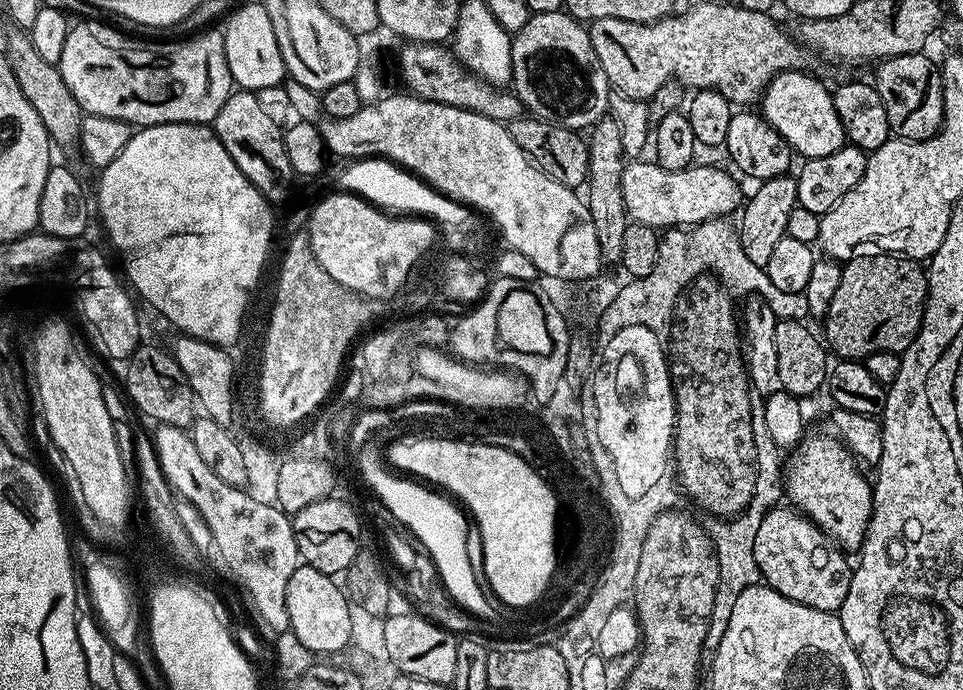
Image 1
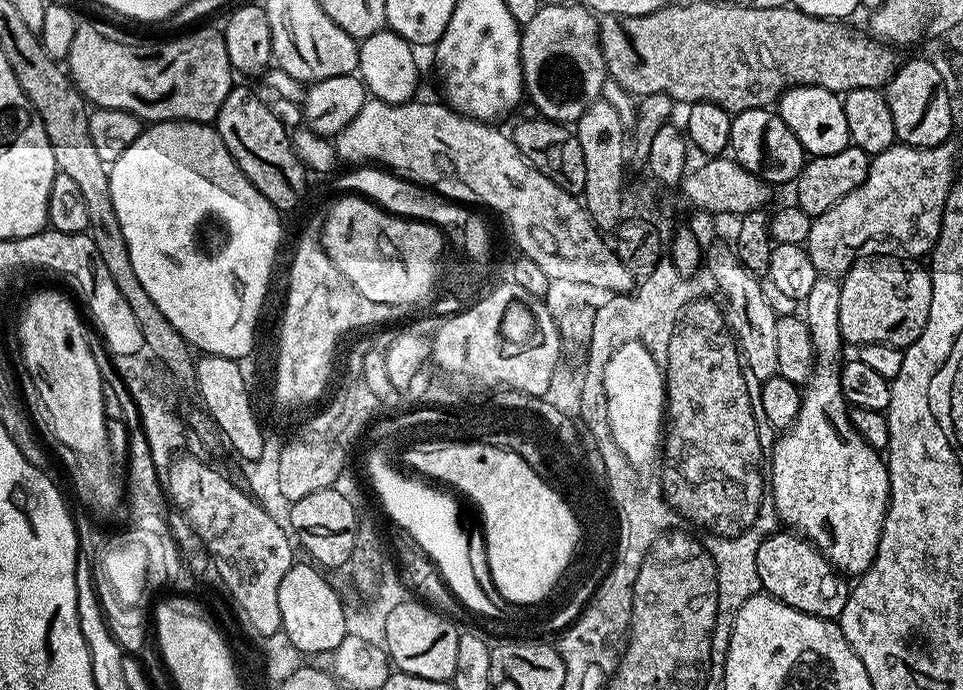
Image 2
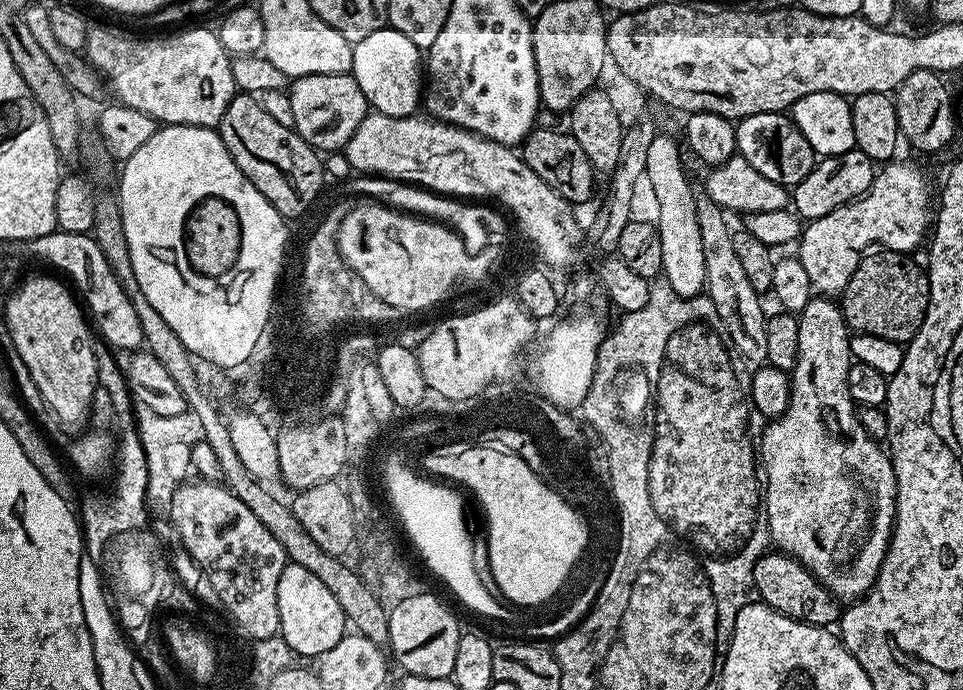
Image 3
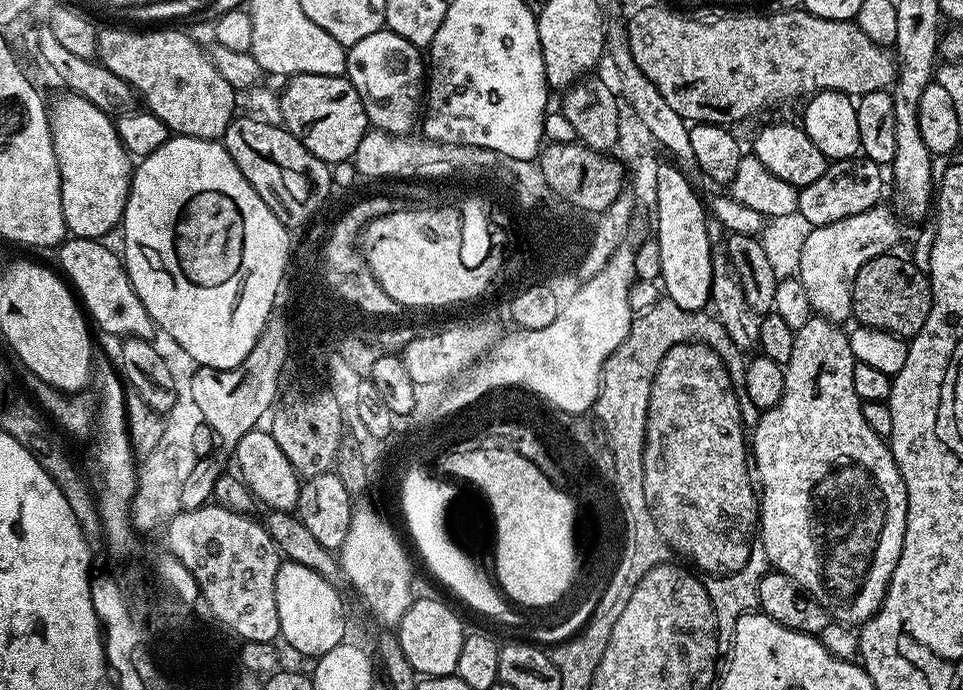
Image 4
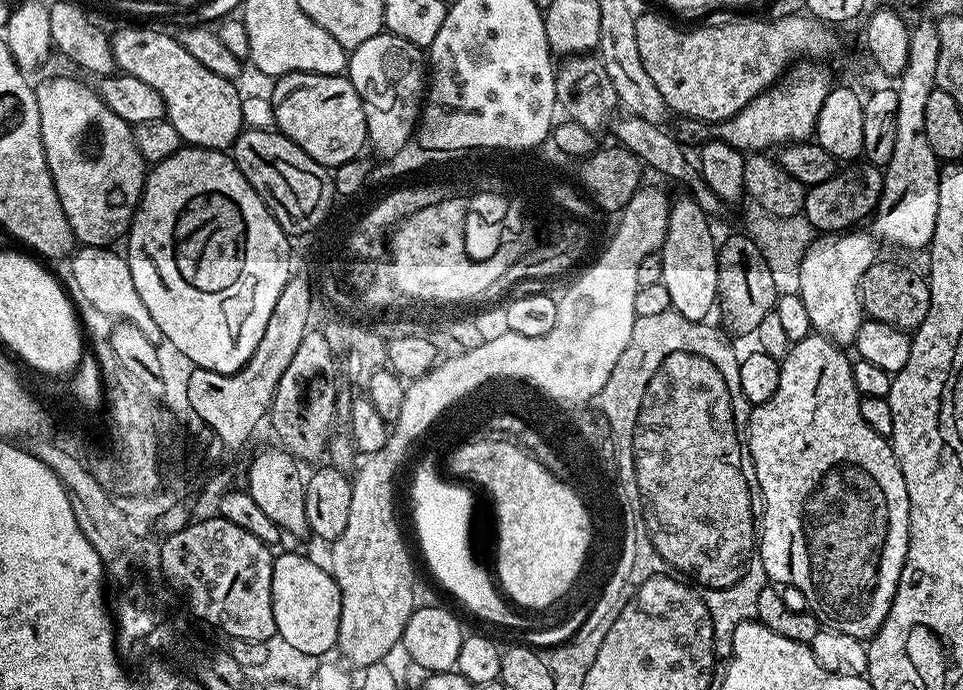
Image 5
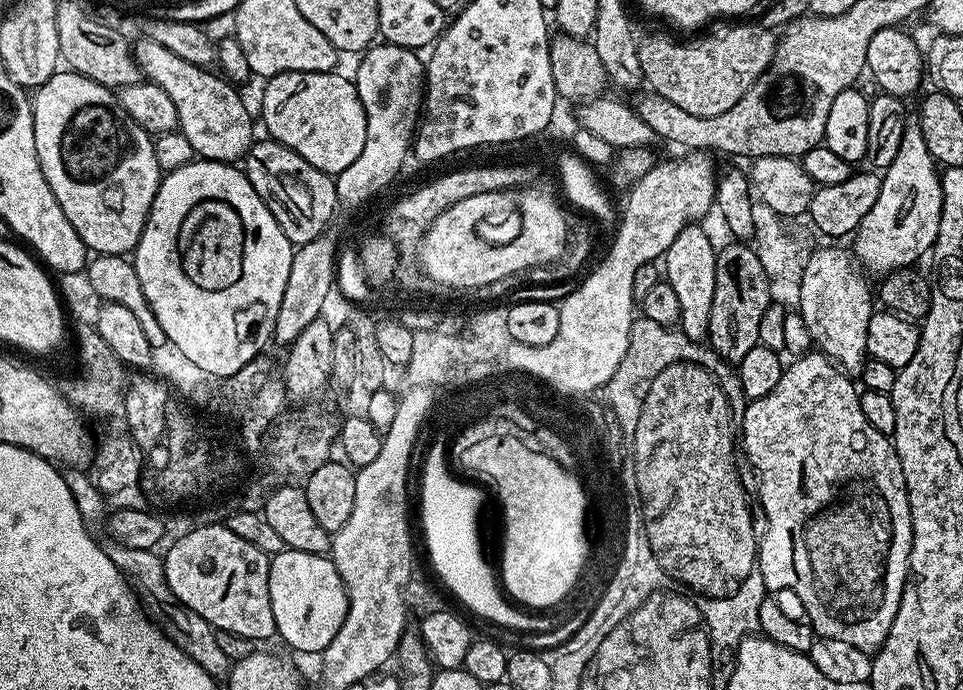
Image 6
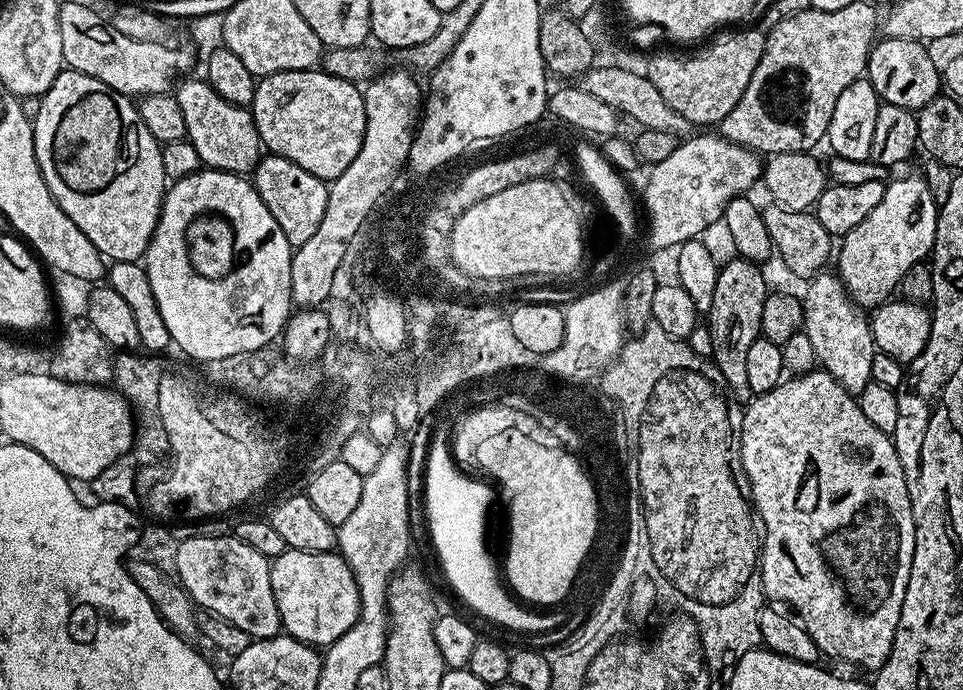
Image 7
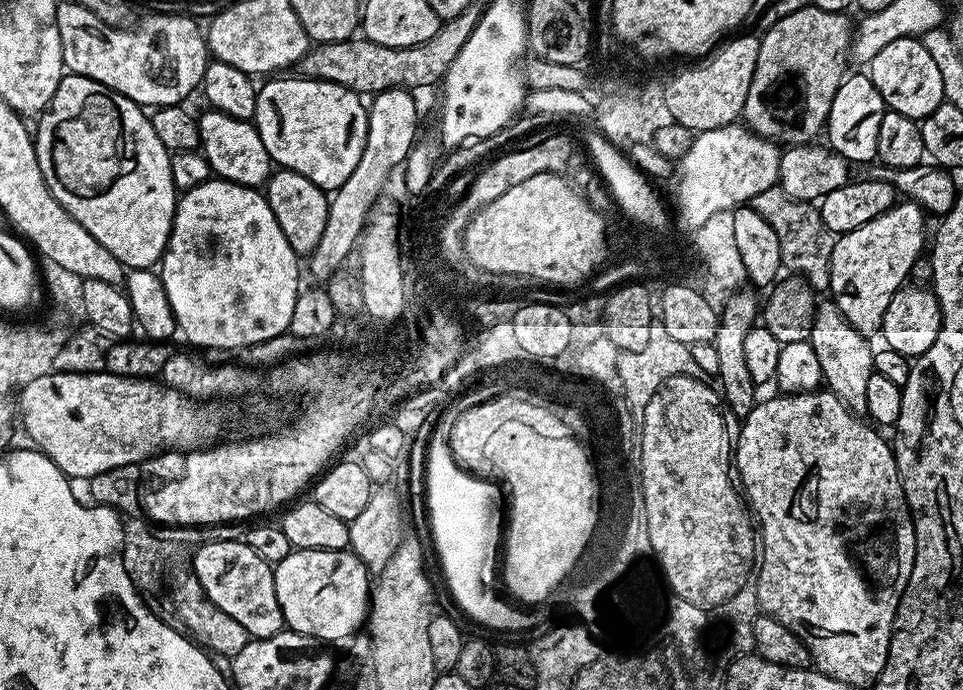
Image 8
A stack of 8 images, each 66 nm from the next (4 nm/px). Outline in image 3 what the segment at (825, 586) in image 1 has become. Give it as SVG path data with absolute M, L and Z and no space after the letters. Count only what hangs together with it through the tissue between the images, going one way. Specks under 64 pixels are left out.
M779 550L765 551L757 560L752 571L752 582L755 595L765 604L782 614L786 618L794 618L798 622L813 624L819 628L828 628L835 625L842 615L841 601L832 593L826 591L793 556L786 556Z

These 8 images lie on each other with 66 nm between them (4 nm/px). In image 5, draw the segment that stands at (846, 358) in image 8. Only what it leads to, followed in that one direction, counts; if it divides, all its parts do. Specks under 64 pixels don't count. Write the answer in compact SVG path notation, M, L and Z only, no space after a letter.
M845 230L817 235L806 248L800 262L798 293L810 314L811 331L841 346L855 345L858 330L866 319L860 284L867 268L878 260L877 241L867 231L860 231Z

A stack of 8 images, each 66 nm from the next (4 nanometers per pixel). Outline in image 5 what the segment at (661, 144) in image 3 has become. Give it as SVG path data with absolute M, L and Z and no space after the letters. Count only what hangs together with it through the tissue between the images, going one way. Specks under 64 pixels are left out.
M692 197L675 199L669 205L667 234L660 251L662 282L670 294L671 311L701 322L707 321L708 315L714 312L719 294L718 248L710 235L709 219Z

